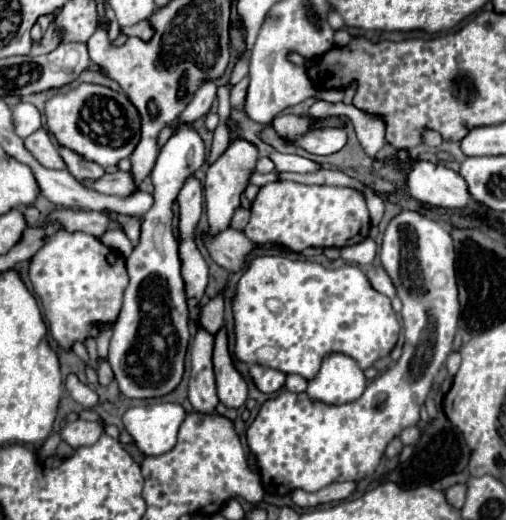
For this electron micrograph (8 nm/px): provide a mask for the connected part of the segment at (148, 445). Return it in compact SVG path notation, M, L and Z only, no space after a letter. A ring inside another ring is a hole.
M145 404L133 406L123 414L125 430L145 456L169 452L177 442L177 430L185 420L179 404Z

